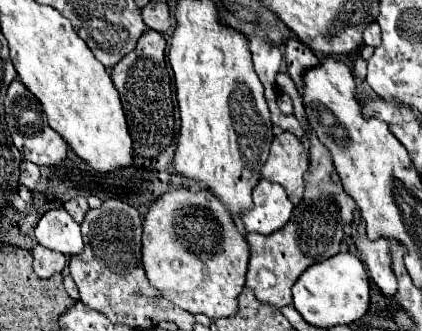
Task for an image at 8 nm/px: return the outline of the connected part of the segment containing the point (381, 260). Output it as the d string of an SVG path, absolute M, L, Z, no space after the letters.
M365 233L357 235L355 239L357 251L361 261L365 263L367 271L371 273L371 279L379 287L379 291L385 295L387 303L393 301L393 295L397 293L397 279L391 269L391 255L389 255L389 241L377 239L369 241Z

